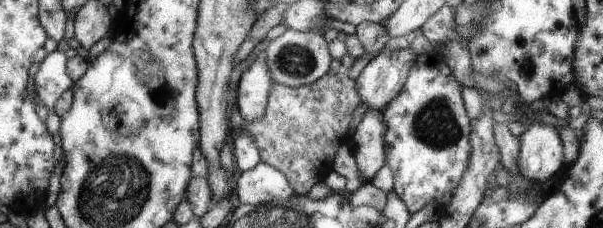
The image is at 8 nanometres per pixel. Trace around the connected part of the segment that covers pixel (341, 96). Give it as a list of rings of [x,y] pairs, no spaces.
[[[340,70],[335,73],[330,71],[325,76],[318,77],[317,81],[298,88],[272,83],[268,91],[264,115],[252,123],[244,123],[242,127],[256,125],[256,133],[264,135],[264,163],[274,165],[280,173],[284,174],[294,194],[298,199],[302,199],[312,185],[322,182],[324,175],[330,171],[328,165],[332,163],[338,147],[344,141],[344,135],[352,121],[352,111],[358,103],[360,99],[358,99],[357,89],[354,89],[354,80],[346,77]]]

